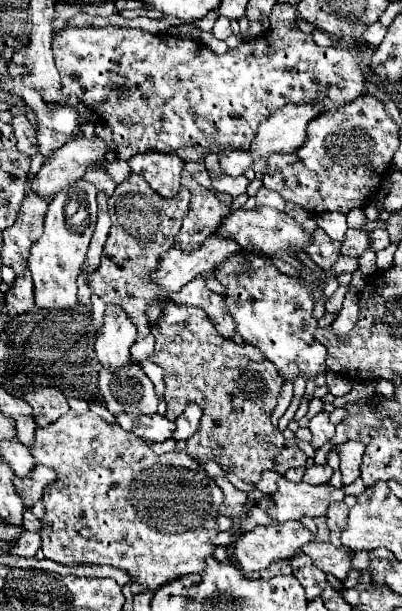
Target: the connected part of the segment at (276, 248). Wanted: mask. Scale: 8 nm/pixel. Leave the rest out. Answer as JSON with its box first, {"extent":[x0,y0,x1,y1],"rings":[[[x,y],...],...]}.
{"extent":[214,208,310,270],"rings":[[[254,208],[254,210],[232,212],[232,214],[228,214],[224,218],[222,226],[214,234],[236,240],[242,246],[242,250],[258,248],[266,256],[280,258],[280,260],[292,264],[298,270],[302,268],[302,262],[300,262],[298,256],[306,254],[306,248],[310,244],[310,234],[296,220],[292,220],[288,214],[282,214],[282,212],[274,210],[274,208]]]}

